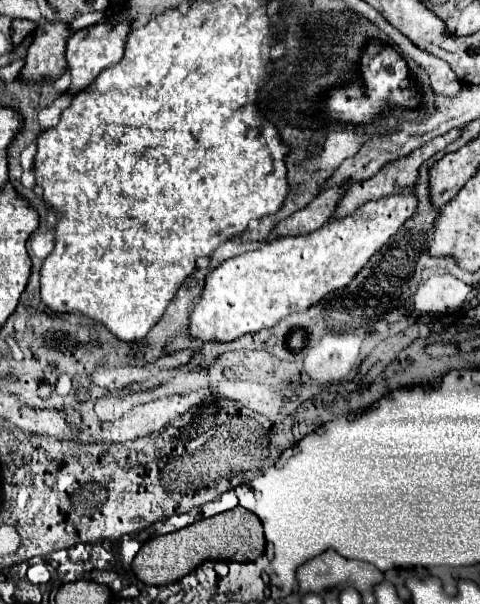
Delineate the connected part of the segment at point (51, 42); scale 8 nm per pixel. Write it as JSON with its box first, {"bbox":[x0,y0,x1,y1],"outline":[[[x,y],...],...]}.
{"bbox":[20,22,70,80],"outline":[[[40,22],[34,32],[34,42],[28,48],[26,66],[20,76],[24,80],[58,78],[66,72],[66,42],[70,38],[68,22]]]}

